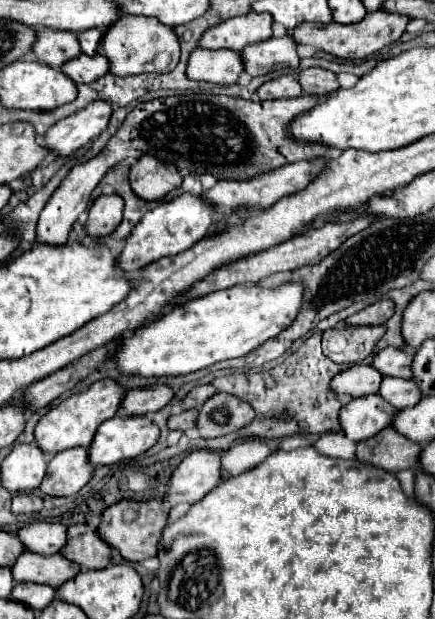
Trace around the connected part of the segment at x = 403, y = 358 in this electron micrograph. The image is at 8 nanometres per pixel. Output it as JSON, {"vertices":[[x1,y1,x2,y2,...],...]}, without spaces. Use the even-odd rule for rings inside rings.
{"vertices":[[386,347,382,349,376,357,374,357,374,367,382,373,382,375,390,375,390,377,402,377,402,379,410,379,412,377,412,359,414,353,406,353,400,347]]}

